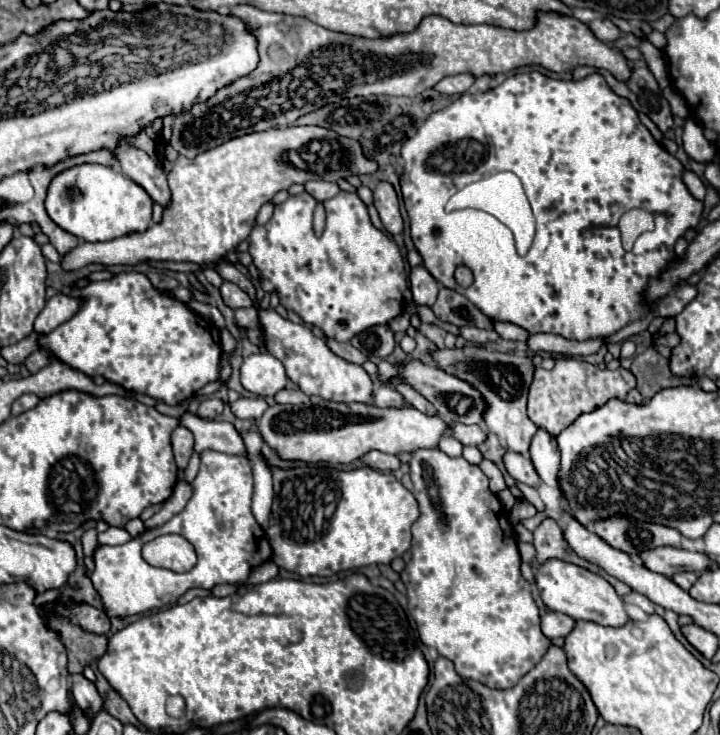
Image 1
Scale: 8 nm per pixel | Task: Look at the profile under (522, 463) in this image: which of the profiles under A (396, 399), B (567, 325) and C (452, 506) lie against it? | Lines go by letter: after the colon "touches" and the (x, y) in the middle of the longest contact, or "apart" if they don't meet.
A: apart
B: apart
C: apart

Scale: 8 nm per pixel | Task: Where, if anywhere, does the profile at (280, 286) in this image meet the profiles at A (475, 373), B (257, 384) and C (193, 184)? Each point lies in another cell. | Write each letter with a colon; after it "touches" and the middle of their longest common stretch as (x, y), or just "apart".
A: apart
B: apart
C: touches (251, 230)

